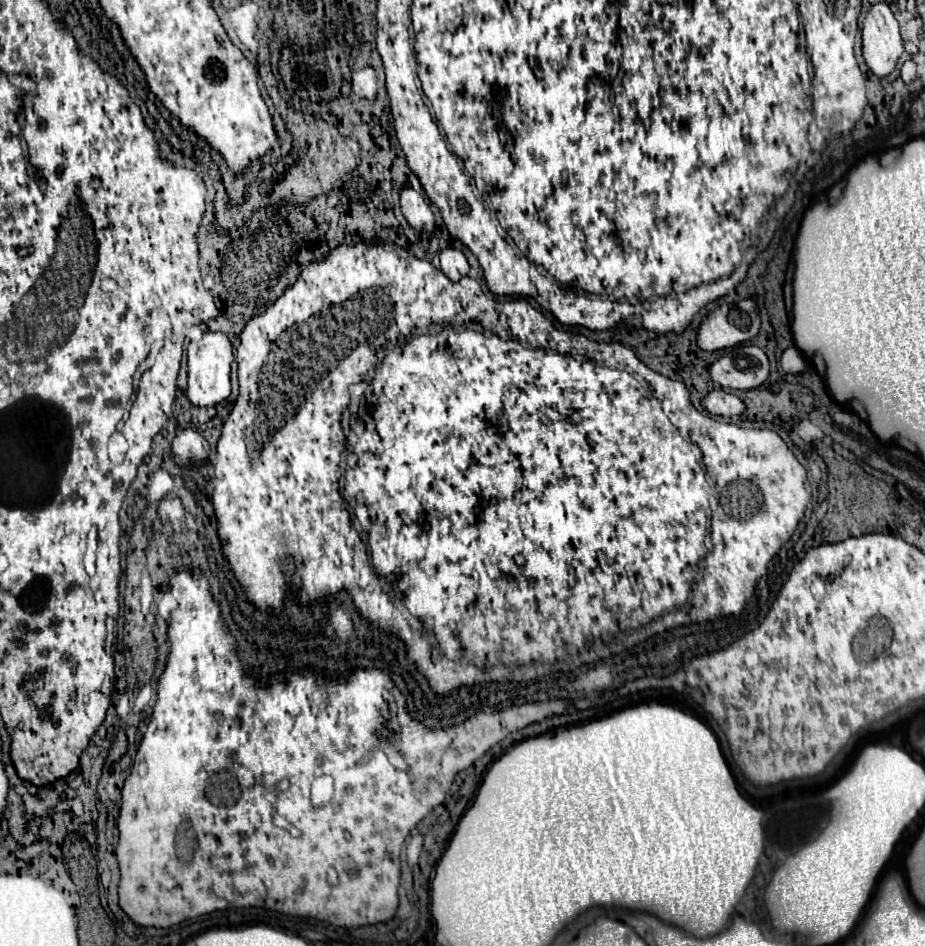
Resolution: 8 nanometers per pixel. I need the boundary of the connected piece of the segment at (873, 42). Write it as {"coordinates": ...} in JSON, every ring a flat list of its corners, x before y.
{"coordinates":[[876,3,866,13,862,25,862,45,864,61,874,75,886,77,894,71,904,45,898,21,886,3]]}

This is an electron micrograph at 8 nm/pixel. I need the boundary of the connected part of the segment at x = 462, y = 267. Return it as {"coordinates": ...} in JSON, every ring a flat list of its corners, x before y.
{"coordinates":[[448,247,448,249,442,249,440,251,440,269,444,271,444,275,448,279,458,281,464,275,468,275,470,265,468,265,468,261,466,261,466,257,464,257,462,251]]}

